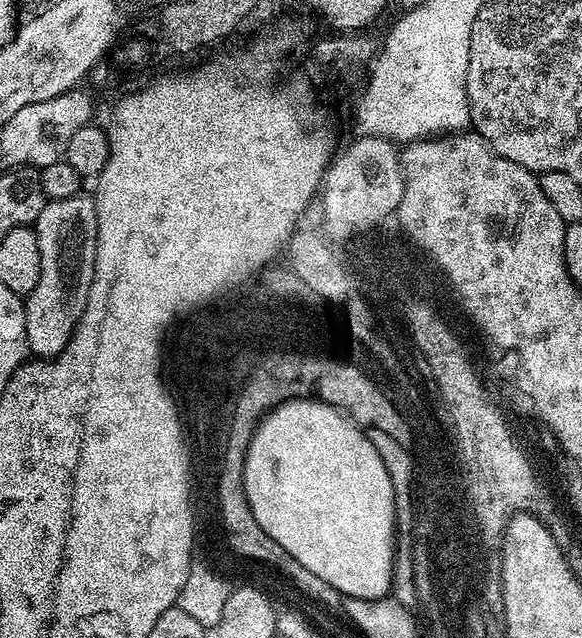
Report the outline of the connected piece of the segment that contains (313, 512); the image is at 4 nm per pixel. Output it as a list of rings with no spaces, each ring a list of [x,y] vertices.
[[[289,399],[272,408],[260,420],[256,436],[247,447],[245,491],[258,525],[298,564],[322,577],[344,597],[381,599],[394,587],[396,487],[378,450],[347,415],[314,399]]]

